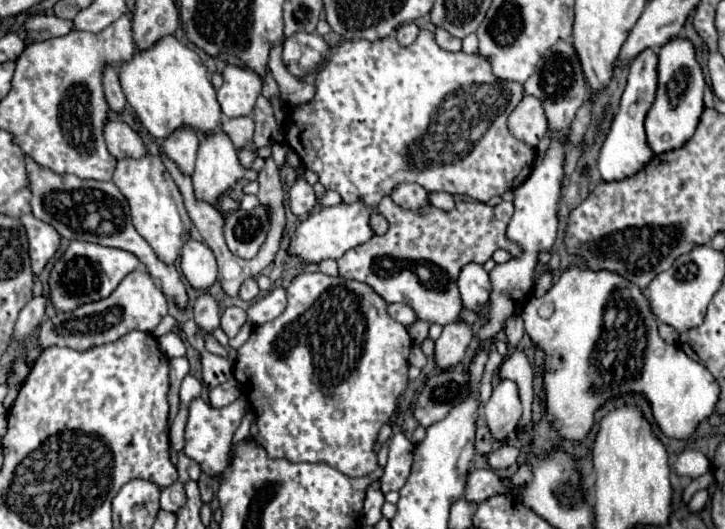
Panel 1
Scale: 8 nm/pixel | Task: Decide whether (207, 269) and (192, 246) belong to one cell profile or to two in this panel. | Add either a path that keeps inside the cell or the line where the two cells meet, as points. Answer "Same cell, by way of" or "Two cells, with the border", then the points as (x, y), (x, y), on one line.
Same cell, by way of (200, 269), (198, 252)

